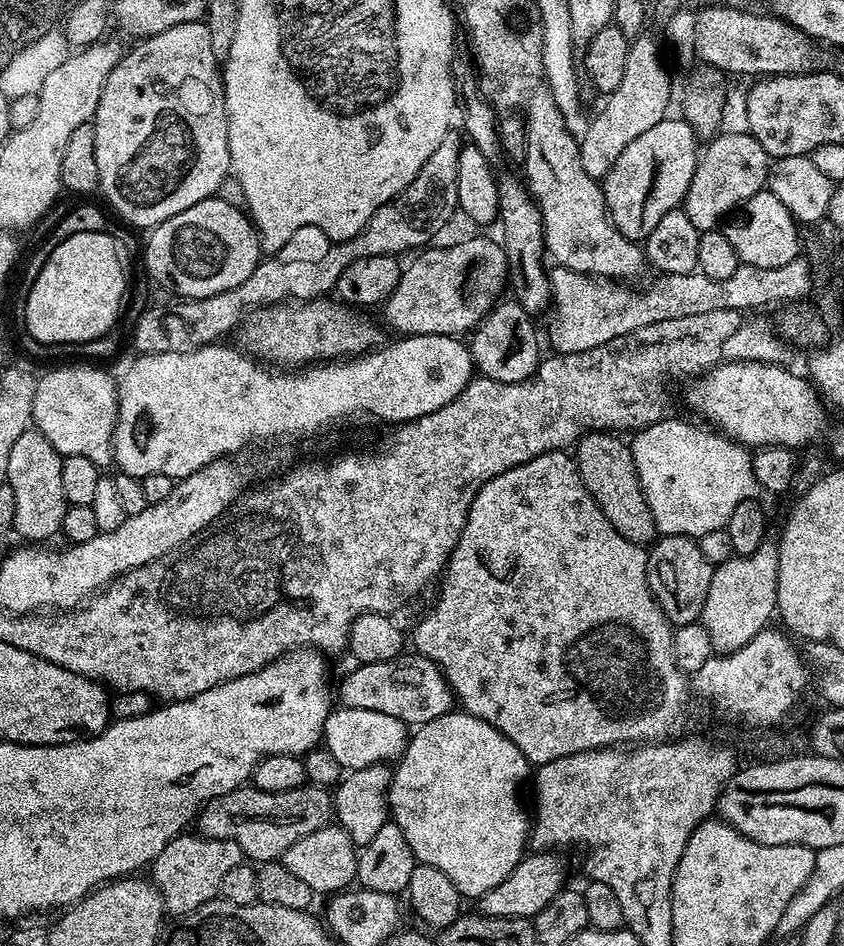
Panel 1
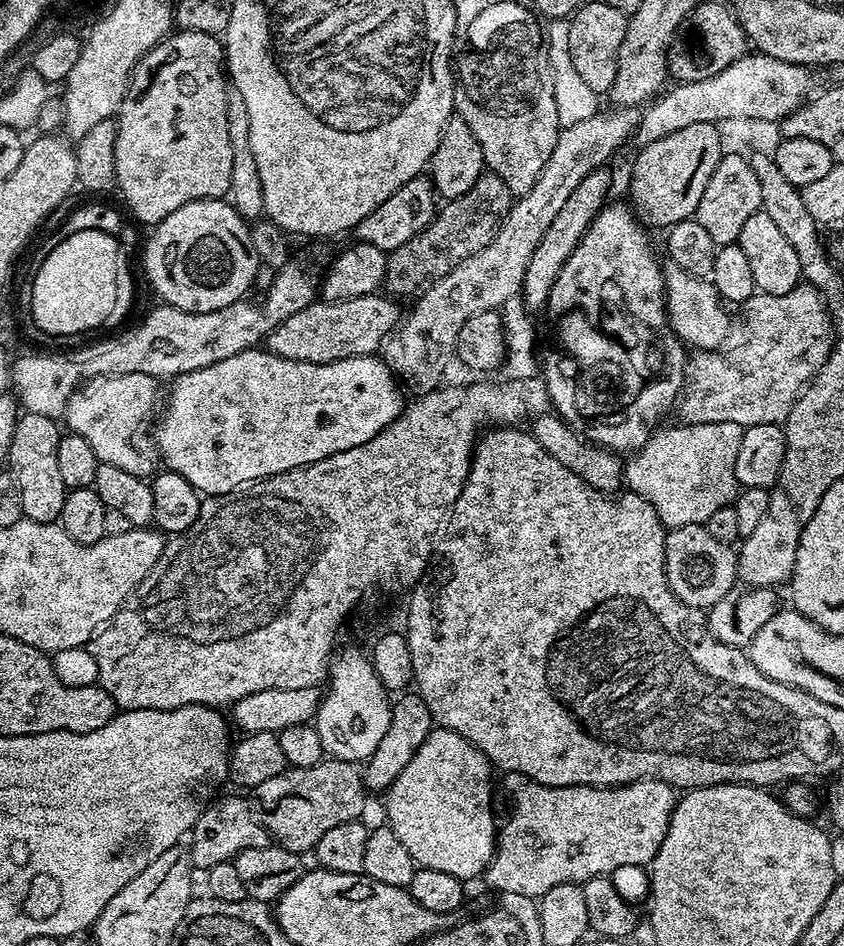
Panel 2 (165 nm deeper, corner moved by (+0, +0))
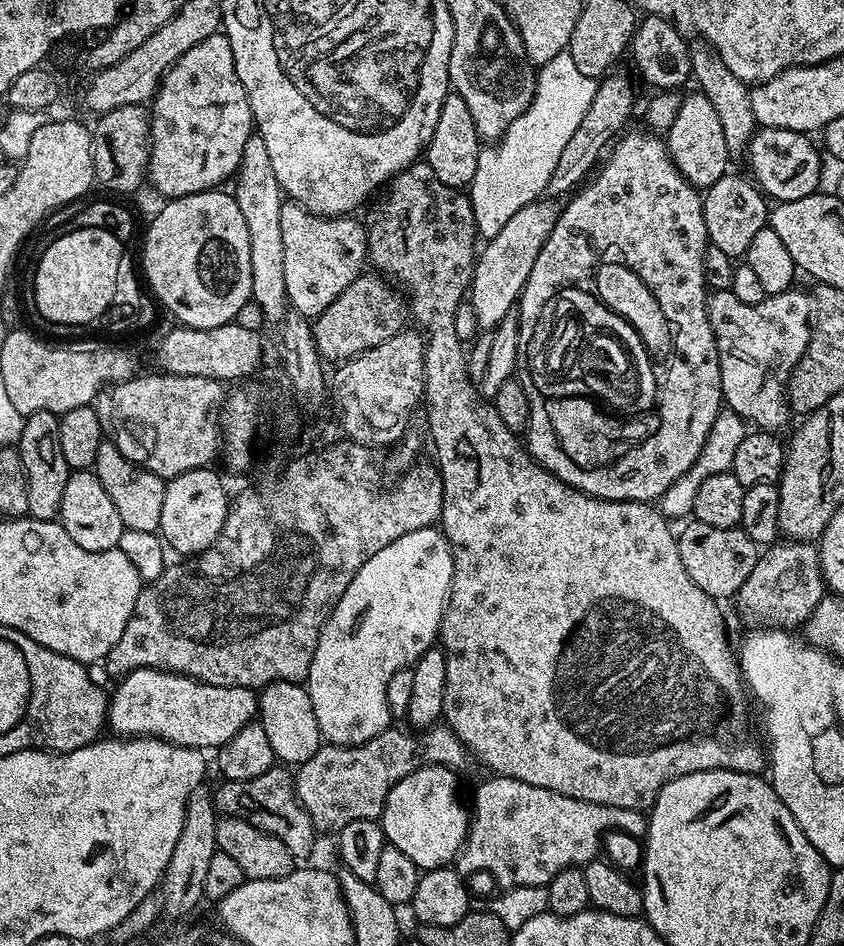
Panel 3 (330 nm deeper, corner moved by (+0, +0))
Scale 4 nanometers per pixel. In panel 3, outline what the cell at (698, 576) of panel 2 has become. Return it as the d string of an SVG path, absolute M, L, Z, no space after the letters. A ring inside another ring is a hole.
M693 519L691 523L685 526L684 533L682 531L679 533L676 542L682 566L686 566L686 574L690 574L694 586L701 588L707 596L735 597L742 582L750 578L750 570L754 570L761 549L750 538L750 534L746 534L739 526L735 528L706 526L706 522L698 519Z

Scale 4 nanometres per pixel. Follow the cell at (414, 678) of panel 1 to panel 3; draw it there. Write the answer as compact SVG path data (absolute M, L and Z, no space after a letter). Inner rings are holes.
M139 668L119 677L116 689L111 689L108 702L109 729L113 728L120 738L133 736L155 736L157 740L165 740L178 746L199 748L201 750L218 750L242 726L253 723L258 716L258 696L253 689L242 686L214 686L177 672L163 672L157 668Z

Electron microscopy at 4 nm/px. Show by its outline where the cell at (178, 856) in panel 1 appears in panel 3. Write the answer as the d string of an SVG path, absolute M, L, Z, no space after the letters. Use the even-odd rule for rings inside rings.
M273 766L270 770L266 770L266 774L258 774L258 778L246 778L245 780L224 780L223 783L221 783L221 788L218 787L215 789L214 792L214 799L216 801L217 809L223 815L226 816L234 816L239 814L242 819L244 819L246 822L250 822L254 826L258 826L258 830L262 830L266 834L270 834L274 838L278 838L278 842L282 842L286 846L286 850L290 850L290 854L295 858L297 861L304 862L307 860L304 860L307 858L308 855L312 852L312 847L316 844L316 839L318 839L318 833L316 831L316 827L312 825L312 816L306 809L300 805L300 800L296 796L296 782L293 776L293 773L289 771L287 767L284 766Z

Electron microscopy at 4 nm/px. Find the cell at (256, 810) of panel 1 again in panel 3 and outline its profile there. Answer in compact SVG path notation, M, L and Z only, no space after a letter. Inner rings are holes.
M390 726L361 744L325 743L310 762L295 769L296 796L300 805L312 816L317 833L339 833L350 822L379 821L390 790L414 770L440 764L460 774L470 761L470 753L462 741L447 728L433 726L423 730L399 732Z

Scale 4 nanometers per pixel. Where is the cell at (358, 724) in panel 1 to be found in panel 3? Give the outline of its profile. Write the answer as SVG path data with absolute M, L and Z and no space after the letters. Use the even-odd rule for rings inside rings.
M433 526L422 530L410 530L410 534L402 534L402 538L394 538L390 546L385 546L383 550L378 550L370 562L360 565L358 574L346 586L346 594L338 598L338 606L330 614L330 618L322 626L318 646L314 650L314 658L310 662L310 674L306 681L306 687L310 694L310 702L314 702L314 718L318 718L321 737L329 744L361 744L370 738L374 738L379 732L384 732L390 727L390 713L386 702L386 686L390 678L398 670L411 668L418 657L426 654L428 648L437 643L440 634L440 623L444 617L444 608L448 605L448 595L452 589L452 575L454 574L454 558L448 545L448 540L439 527Z

